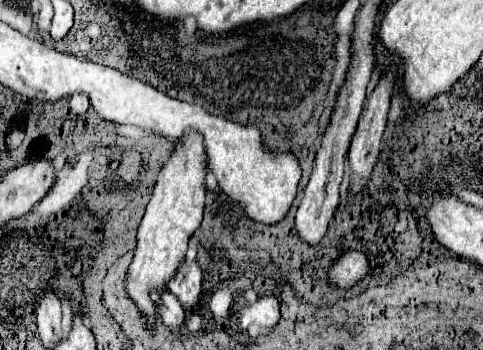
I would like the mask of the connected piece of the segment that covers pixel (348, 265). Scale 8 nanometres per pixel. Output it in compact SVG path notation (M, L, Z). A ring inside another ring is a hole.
M344 250L328 270L328 284L336 288L352 288L356 286L370 270L368 256L362 250Z

